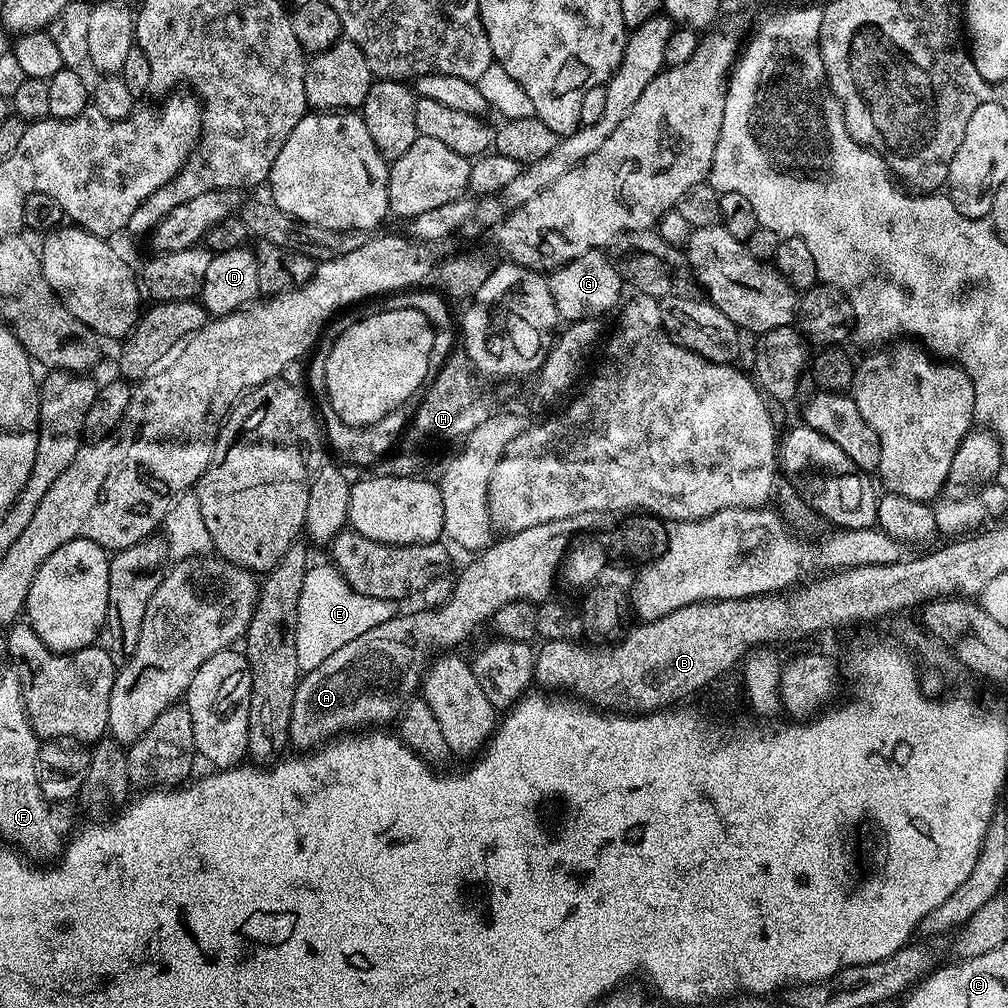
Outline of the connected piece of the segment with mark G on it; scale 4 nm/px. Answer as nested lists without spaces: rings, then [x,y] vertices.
[[[604,250],[587,252],[566,262],[561,268],[551,269],[547,282],[550,286],[550,298],[554,298],[557,317],[564,322],[603,317],[603,312],[610,311],[612,307],[615,309],[621,303],[620,291],[626,288],[626,281],[613,257]]]

